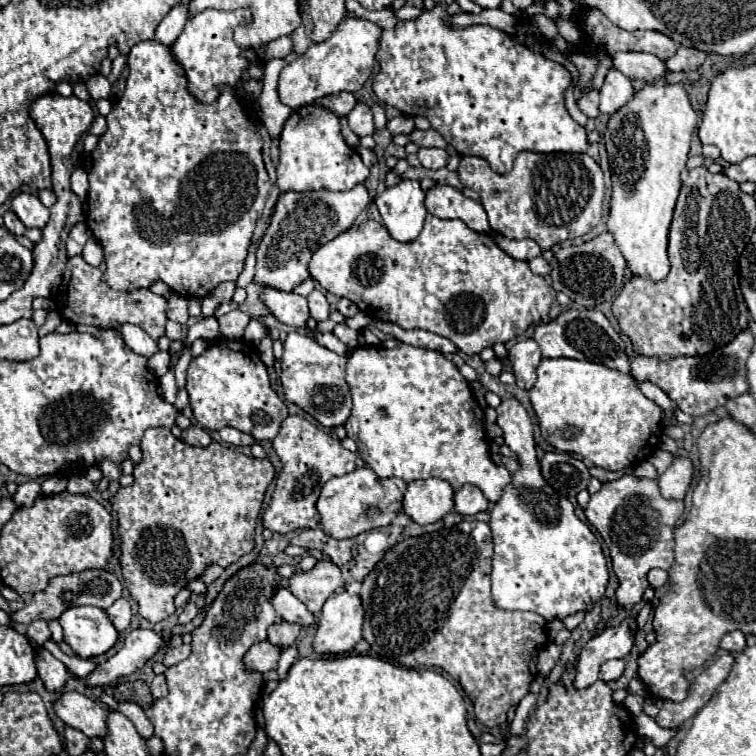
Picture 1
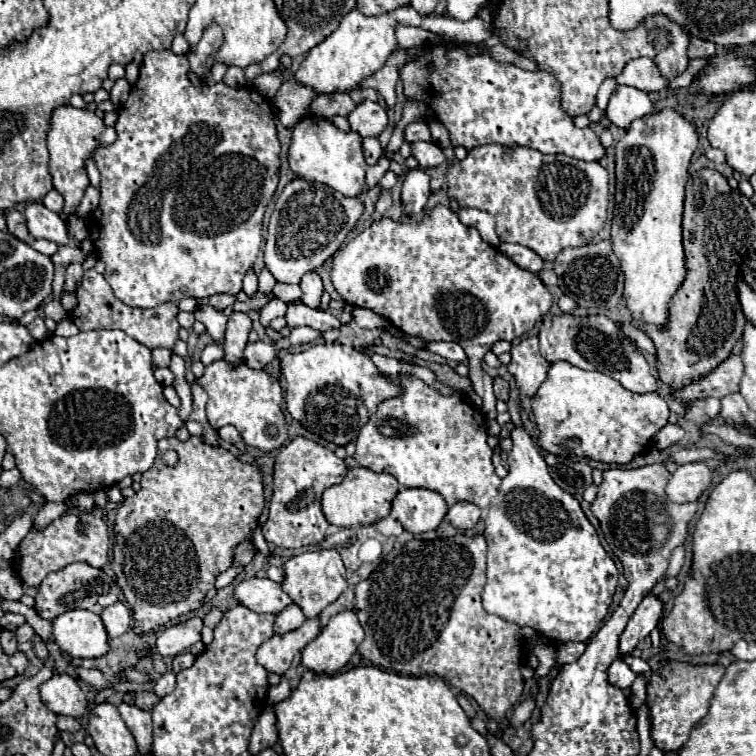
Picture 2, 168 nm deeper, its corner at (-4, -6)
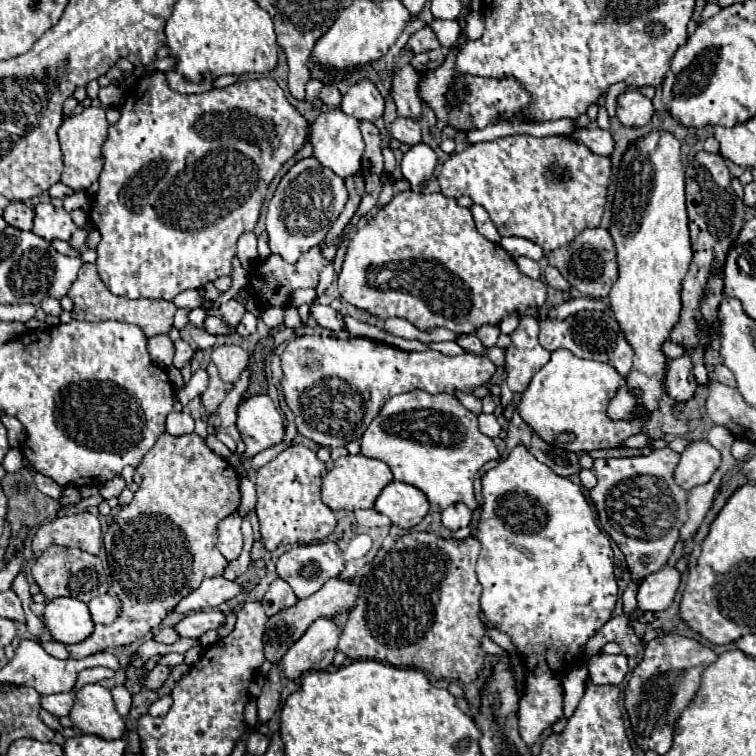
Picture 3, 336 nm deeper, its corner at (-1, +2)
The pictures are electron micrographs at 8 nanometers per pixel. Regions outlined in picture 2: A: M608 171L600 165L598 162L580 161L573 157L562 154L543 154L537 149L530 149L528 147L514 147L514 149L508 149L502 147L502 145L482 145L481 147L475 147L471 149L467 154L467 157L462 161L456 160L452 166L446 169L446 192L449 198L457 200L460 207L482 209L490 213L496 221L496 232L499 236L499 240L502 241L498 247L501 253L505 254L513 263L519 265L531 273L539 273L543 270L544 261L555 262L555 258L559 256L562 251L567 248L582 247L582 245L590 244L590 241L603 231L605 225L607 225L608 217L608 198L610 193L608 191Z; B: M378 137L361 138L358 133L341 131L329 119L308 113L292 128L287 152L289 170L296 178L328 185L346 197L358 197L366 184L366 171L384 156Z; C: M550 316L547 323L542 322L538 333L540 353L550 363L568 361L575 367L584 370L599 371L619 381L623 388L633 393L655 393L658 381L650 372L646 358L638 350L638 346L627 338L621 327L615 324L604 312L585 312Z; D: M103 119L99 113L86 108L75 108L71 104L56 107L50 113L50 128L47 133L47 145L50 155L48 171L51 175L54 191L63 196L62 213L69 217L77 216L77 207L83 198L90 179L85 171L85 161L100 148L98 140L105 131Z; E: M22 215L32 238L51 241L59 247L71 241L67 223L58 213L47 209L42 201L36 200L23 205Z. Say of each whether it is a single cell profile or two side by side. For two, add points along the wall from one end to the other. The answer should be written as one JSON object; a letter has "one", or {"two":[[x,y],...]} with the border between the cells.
{"A":{"two":[[502,242],[513,242],[527,246],[543,261]]},"B":{"two":[[362,138],[361,149],[364,160],[369,165]]},"C":"one","D":"one","E":"one"}

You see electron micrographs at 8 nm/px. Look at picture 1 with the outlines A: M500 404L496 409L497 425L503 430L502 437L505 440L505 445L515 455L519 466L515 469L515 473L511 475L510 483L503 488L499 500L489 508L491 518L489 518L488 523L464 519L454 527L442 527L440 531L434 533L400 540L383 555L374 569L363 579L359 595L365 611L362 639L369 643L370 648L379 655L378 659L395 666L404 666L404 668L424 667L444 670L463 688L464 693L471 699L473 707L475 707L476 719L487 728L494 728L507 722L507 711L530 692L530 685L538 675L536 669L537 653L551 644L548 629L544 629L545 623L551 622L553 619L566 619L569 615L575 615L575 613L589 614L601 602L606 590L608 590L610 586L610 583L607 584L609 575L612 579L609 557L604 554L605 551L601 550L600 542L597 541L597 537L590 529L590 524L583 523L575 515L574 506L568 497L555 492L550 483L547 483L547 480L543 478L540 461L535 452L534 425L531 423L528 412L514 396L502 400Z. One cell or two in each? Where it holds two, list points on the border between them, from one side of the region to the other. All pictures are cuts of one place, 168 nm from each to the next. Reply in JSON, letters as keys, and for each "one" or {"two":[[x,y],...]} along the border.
{"A":{"two":[[488,523],[492,543],[490,558],[491,601],[498,608],[535,612],[546,621]]}}

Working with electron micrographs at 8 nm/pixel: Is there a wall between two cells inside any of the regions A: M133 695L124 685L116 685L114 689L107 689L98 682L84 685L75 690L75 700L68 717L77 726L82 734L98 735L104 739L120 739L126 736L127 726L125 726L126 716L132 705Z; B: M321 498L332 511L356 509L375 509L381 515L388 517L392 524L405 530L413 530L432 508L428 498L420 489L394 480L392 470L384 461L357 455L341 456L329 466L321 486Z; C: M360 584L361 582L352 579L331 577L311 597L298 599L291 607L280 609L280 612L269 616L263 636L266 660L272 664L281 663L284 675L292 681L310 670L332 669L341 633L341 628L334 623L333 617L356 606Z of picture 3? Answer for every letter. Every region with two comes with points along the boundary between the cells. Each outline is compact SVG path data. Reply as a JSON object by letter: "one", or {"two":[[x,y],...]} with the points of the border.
{"A":{"two":[[110,691],[115,710],[123,718]]},"B":{"two":[[394,480],[377,495],[371,508]]},"C":{"two":[[332,619],[326,617],[316,619],[285,651],[280,662]]}}

